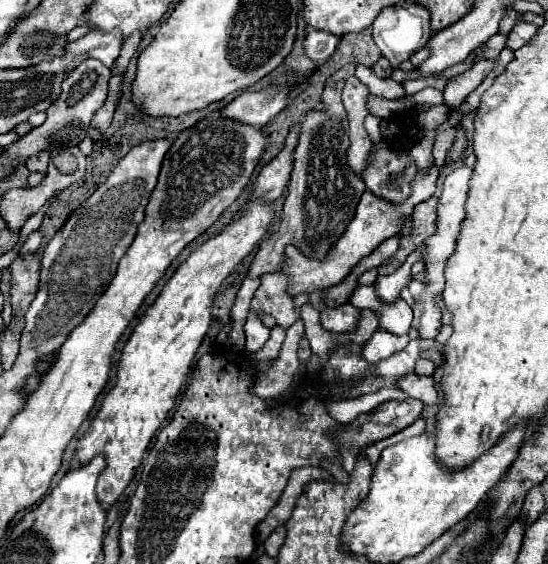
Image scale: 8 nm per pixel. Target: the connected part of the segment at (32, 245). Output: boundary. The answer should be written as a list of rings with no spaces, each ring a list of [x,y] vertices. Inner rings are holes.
[[[39,231],[32,232],[24,245],[19,249],[19,255],[24,255],[26,252],[35,252],[39,249],[43,235]]]

